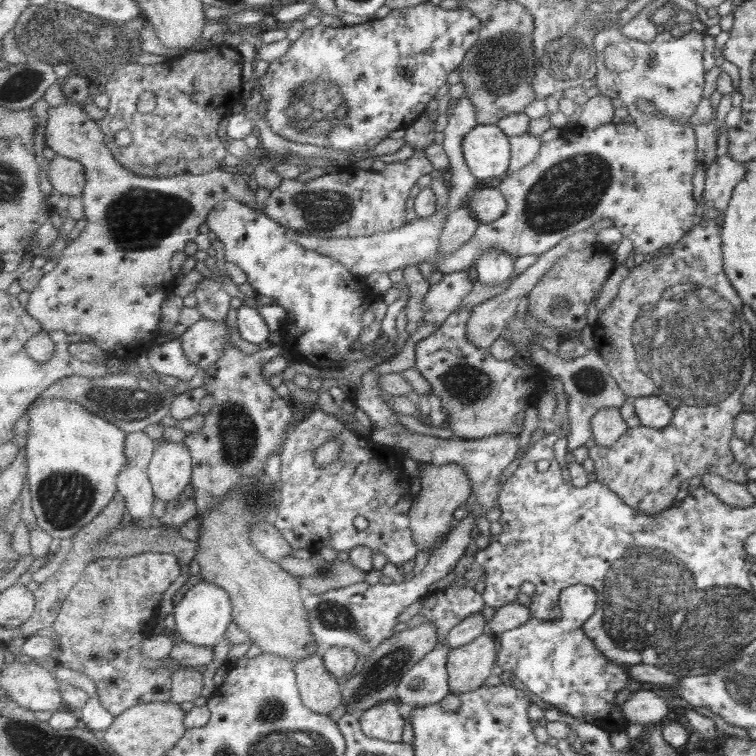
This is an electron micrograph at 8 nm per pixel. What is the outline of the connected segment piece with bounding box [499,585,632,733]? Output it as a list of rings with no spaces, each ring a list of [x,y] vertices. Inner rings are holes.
[[[572,585],[563,590],[558,599],[559,608],[562,610],[561,619],[552,621],[534,617],[528,624],[503,634],[499,666],[521,679],[527,688],[540,696],[544,702],[553,704],[564,713],[595,724],[609,733],[626,731],[629,724],[624,716],[622,704],[616,702],[616,693],[628,687],[632,680],[626,667],[610,662],[583,630],[584,624],[594,615],[597,607],[595,590],[592,587],[581,588]]]

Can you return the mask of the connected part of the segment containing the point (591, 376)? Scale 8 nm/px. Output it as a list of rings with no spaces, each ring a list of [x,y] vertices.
[[[532,342],[534,350],[534,362],[544,369],[552,378],[558,378],[564,386],[567,403],[567,415],[569,416],[569,435],[564,441],[563,451],[572,451],[579,446],[585,446],[588,440],[592,439],[591,418],[600,409],[619,409],[627,402],[628,397],[622,392],[618,383],[610,376],[608,365],[602,360],[598,350],[588,350],[580,357],[573,359],[562,359],[552,354],[541,343]]]

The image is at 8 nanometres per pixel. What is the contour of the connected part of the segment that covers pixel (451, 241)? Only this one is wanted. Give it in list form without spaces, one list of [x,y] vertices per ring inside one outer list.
[[[470,206],[452,211],[449,214],[449,219],[443,232],[441,252],[443,254],[457,252],[474,238],[481,224],[481,220],[478,220]]]

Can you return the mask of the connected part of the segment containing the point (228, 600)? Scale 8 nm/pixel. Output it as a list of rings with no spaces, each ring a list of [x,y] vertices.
[[[206,580],[194,585],[174,610],[177,632],[183,635],[184,641],[192,644],[215,647],[235,623],[235,605],[231,593]]]

